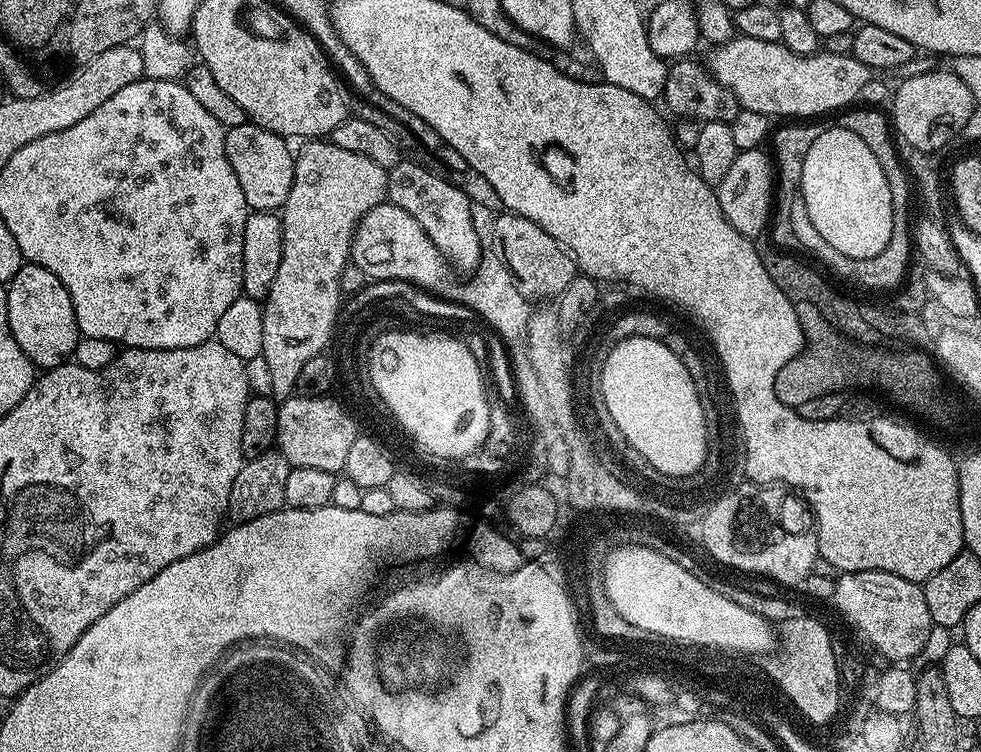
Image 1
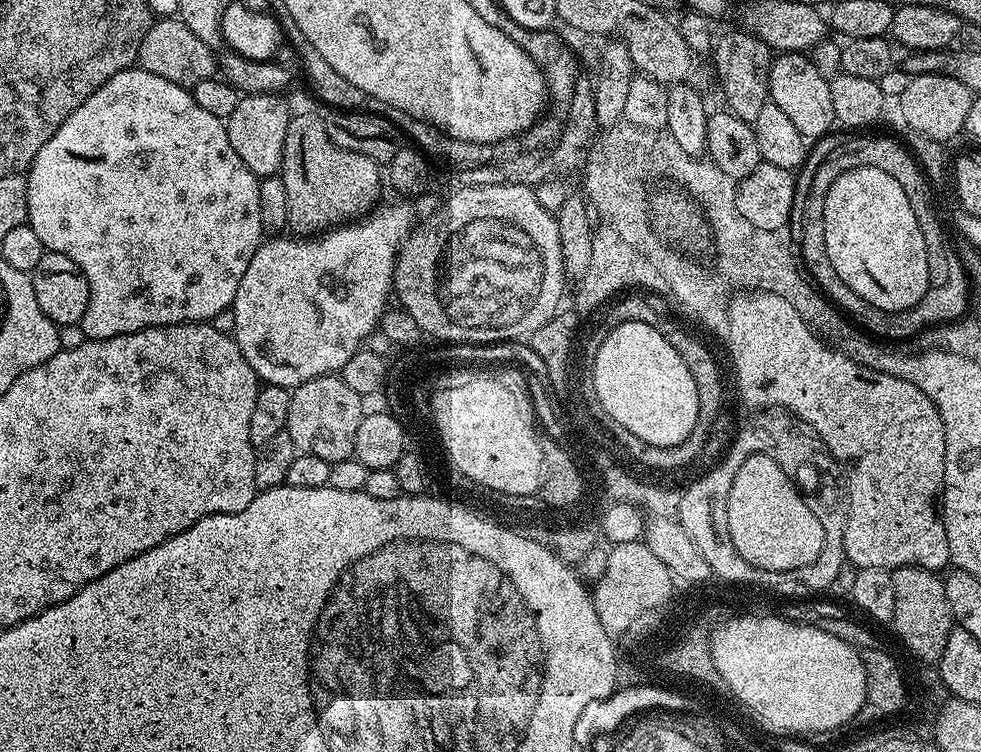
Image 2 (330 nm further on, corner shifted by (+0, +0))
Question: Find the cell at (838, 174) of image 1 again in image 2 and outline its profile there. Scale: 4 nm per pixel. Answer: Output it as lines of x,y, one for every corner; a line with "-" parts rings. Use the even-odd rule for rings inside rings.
852,168
843,172
830,186
824,207
826,226
826,254
838,270
838,278
854,290
865,303
883,312
901,312
913,308
928,293
928,255
926,242
916,217
916,211
906,198
906,190
898,186
895,175
877,168

